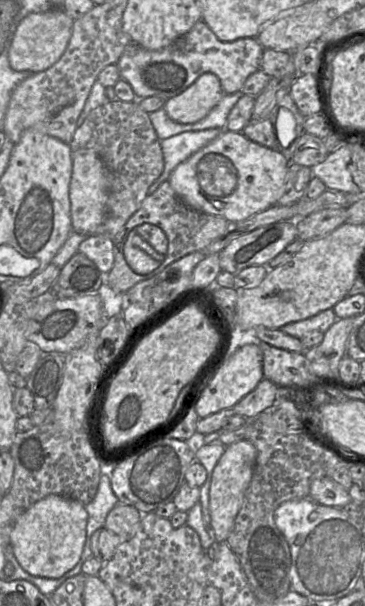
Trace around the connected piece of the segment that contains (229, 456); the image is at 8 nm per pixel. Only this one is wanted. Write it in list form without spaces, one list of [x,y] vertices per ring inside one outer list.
[[[242,440],[226,446],[212,472],[209,488],[210,527],[214,532],[214,539],[218,543],[226,542],[235,518],[243,504],[245,492],[251,482],[257,457],[255,446],[248,440]]]

